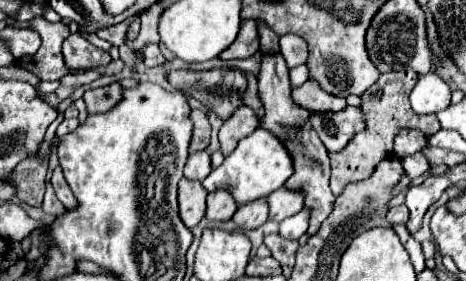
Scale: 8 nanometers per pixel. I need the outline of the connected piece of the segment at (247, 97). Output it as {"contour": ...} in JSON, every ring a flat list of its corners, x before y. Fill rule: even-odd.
{"contour":[[246,73,246,75,248,75,248,83,252,83,252,85,248,85,248,89,246,89,246,93,244,93,244,103,246,103,250,109,254,109,254,113,256,113,258,119,260,119,264,113,262,113,262,101,258,101,256,75,252,75,252,73]]}

